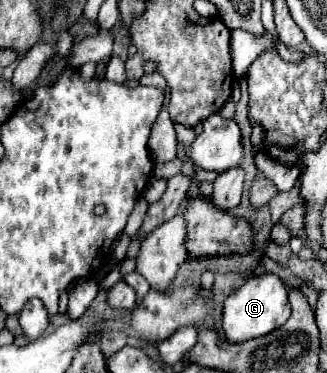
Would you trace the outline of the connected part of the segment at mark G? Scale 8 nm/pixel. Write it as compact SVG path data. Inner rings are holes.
M276 274L250 276L238 290L234 290L224 300L222 310L222 332L230 342L246 342L258 336L266 336L272 330L280 328L290 316L288 290L284 282Z

